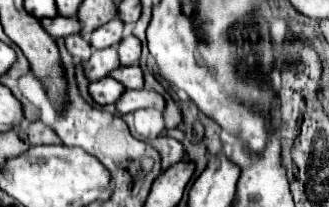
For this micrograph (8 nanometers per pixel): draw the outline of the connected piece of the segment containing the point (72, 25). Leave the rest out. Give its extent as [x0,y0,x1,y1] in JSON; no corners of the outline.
[41,16,81,38]

